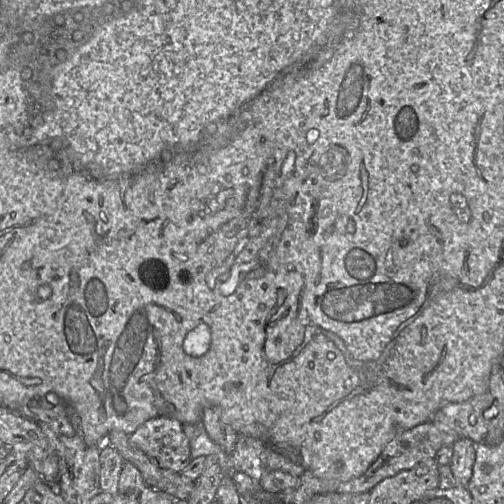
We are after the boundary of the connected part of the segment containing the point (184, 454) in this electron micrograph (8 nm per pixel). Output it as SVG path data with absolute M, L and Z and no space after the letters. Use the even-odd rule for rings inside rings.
M152 418L129 435L130 444L157 461L160 467L180 473L191 462L183 424L174 418Z

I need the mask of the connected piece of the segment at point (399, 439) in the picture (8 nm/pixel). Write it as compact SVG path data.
M431 421L404 430L384 447L379 457L362 476L342 483L336 490L336 493L358 494L369 492L385 478L392 477L401 471L411 469L424 460L435 458L437 451L442 447L448 446L452 448L453 443L460 438L462 437L455 431L441 430Z

